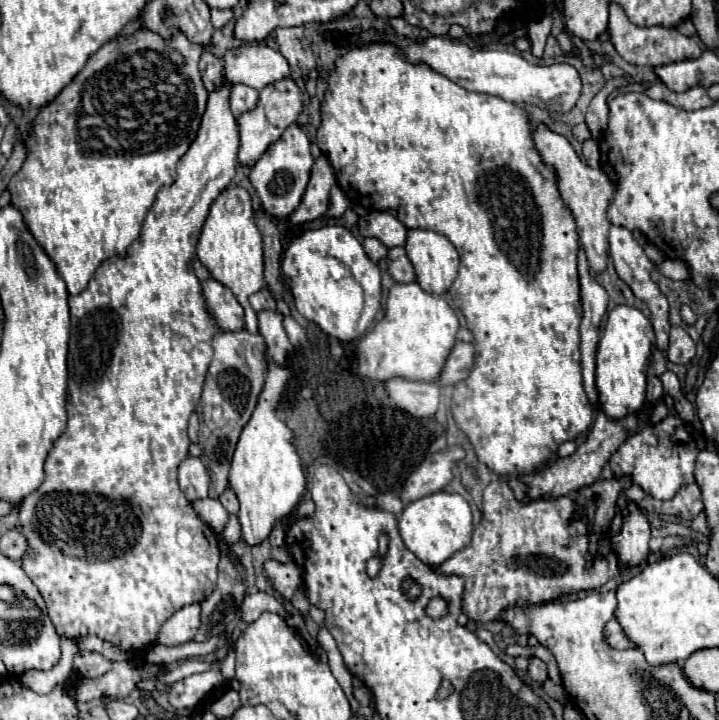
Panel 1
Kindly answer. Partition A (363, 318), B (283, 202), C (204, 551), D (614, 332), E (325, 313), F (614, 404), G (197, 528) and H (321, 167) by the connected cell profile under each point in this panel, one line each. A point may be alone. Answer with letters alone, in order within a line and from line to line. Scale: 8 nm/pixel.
A E
B
C G
D F
H

